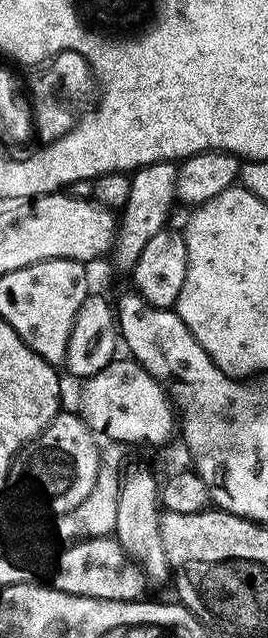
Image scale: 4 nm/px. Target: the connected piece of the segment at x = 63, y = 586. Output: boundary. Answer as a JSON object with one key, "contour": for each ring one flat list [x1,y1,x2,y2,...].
{"contour":[[116,537,86,538,66,545,65,551,52,563,53,578,51,584,59,592,75,596,102,598,103,600,123,600,136,602,147,585,145,571,132,561]]}

